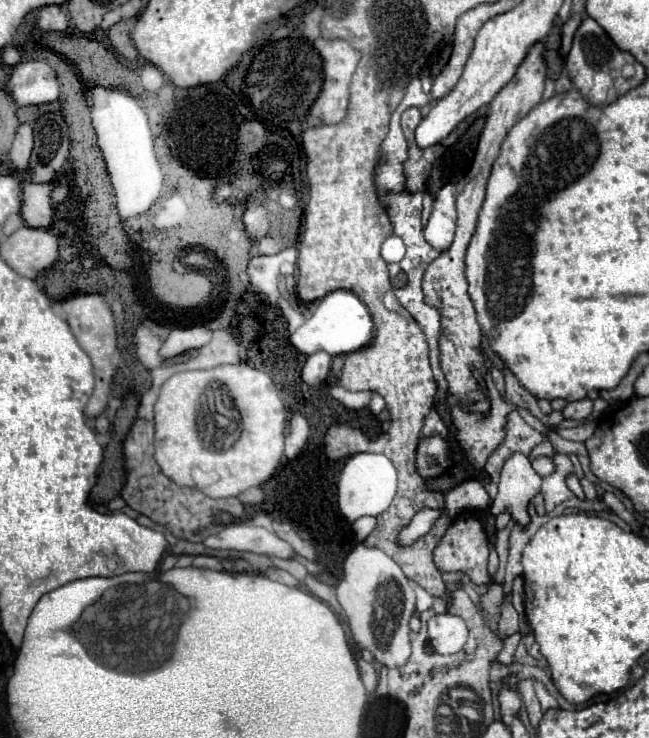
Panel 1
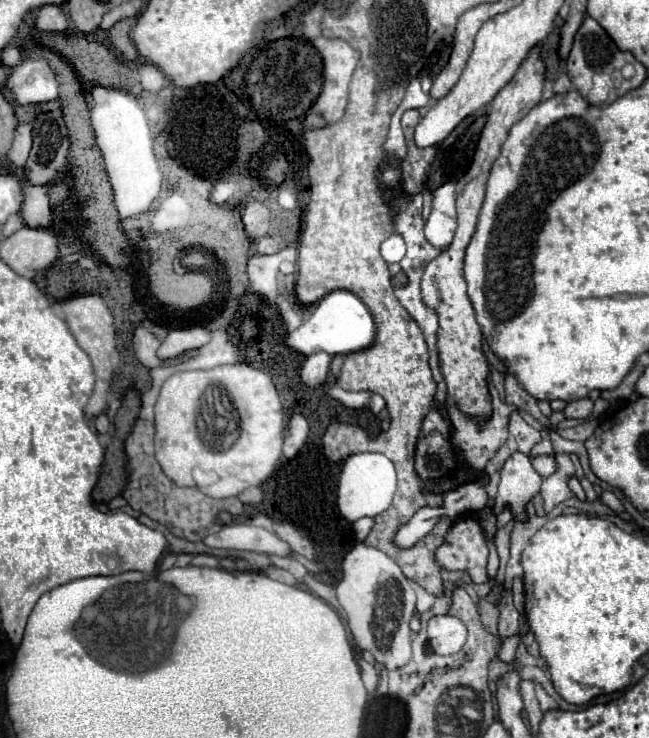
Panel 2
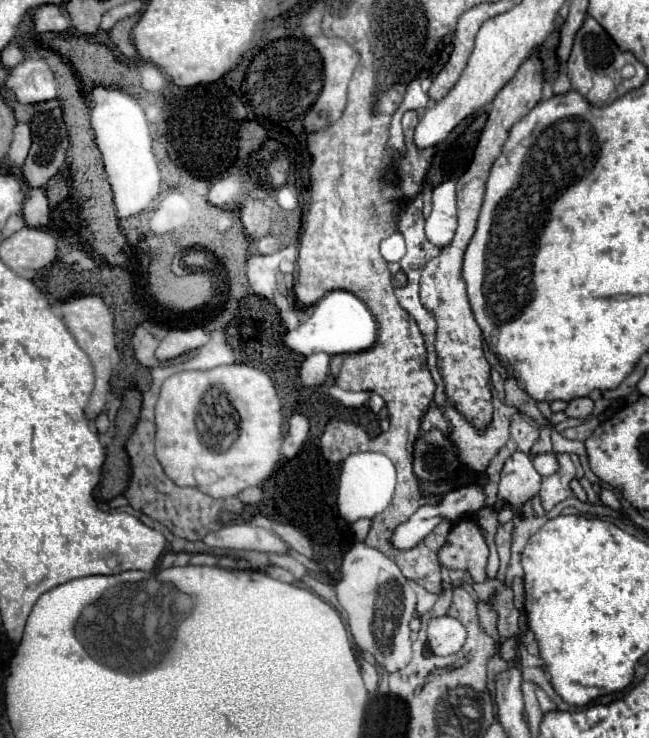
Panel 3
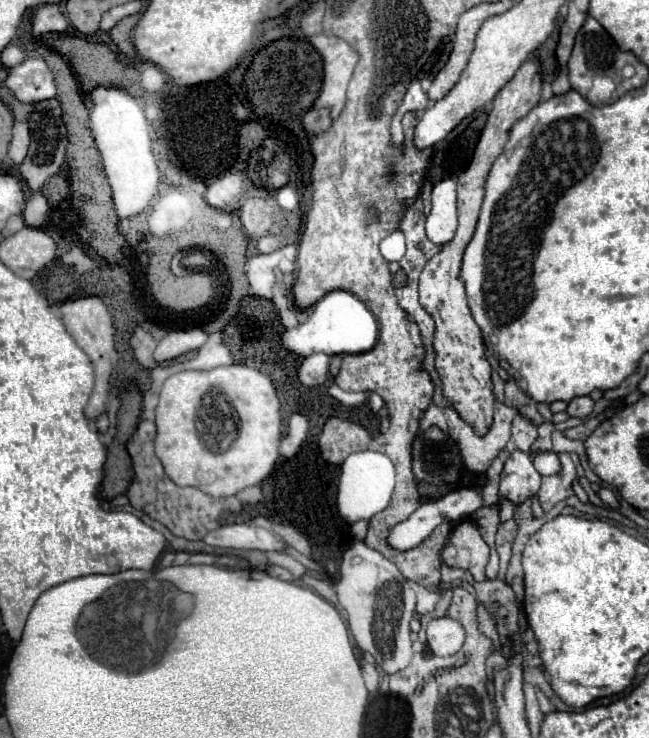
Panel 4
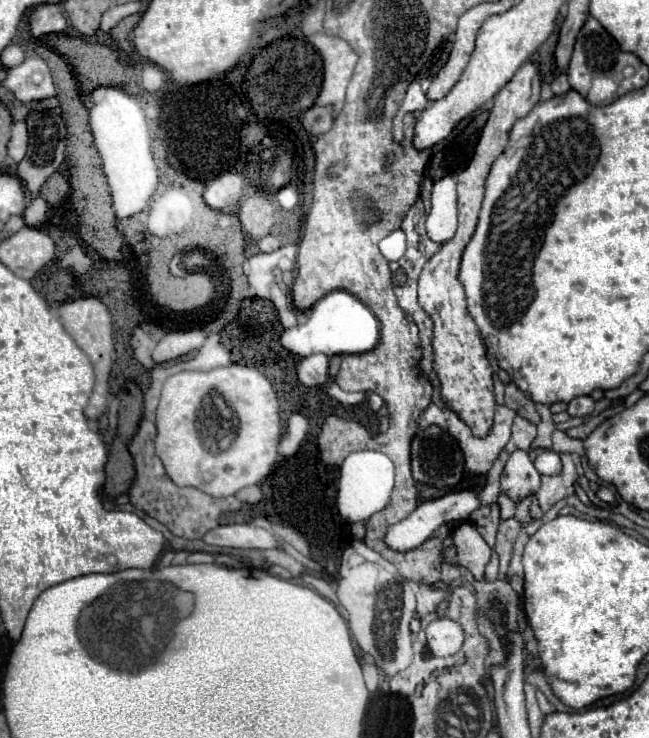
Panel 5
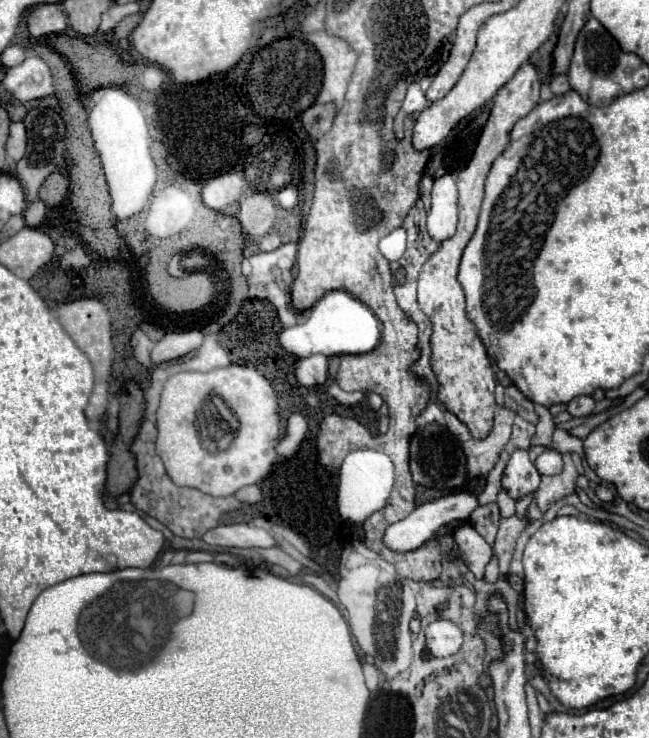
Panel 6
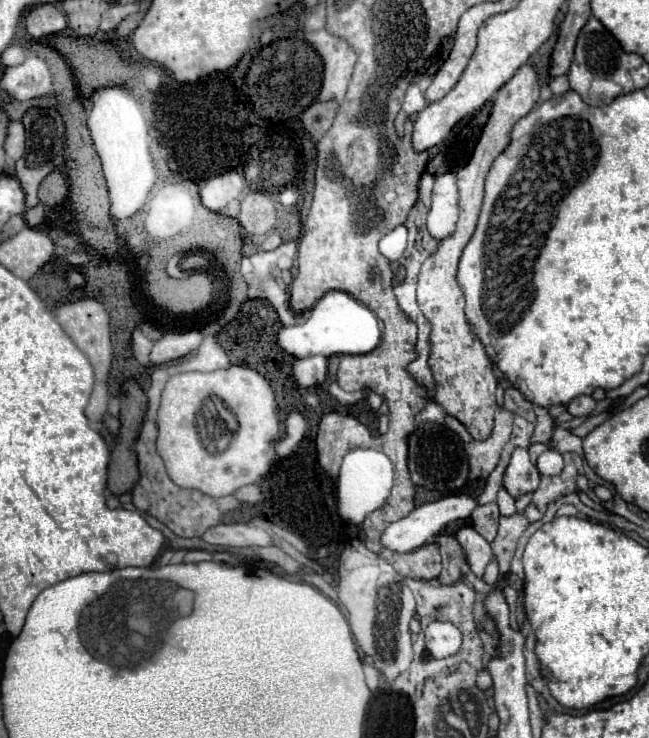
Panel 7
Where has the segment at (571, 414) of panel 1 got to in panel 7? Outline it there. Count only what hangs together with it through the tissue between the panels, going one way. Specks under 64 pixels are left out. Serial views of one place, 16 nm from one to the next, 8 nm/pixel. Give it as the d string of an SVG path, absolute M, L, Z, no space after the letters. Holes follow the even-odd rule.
M578 396L568 404L568 412L572 416L590 416L596 408L596 400L592 396Z

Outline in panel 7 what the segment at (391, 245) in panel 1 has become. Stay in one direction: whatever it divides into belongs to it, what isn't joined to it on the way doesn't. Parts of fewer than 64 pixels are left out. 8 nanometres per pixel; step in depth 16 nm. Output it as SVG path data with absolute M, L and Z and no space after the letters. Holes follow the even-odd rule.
M404 224L396 226L380 240L380 252L388 260L398 260L406 248L406 236L408 236L408 228Z

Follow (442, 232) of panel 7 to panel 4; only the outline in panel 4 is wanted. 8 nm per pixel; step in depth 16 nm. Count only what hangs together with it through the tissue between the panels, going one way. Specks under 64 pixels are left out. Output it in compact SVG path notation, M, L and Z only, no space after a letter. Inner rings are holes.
M444 178L434 184L432 210L426 218L428 238L442 246L452 240L456 232L456 180Z

